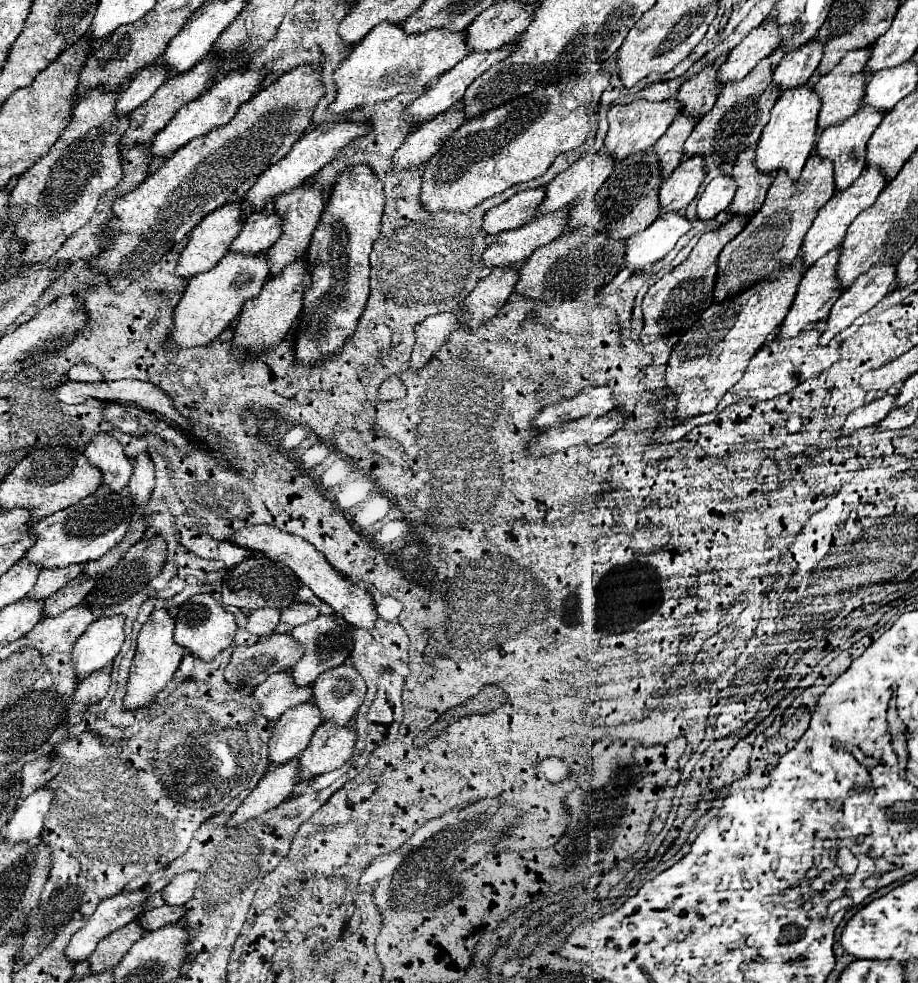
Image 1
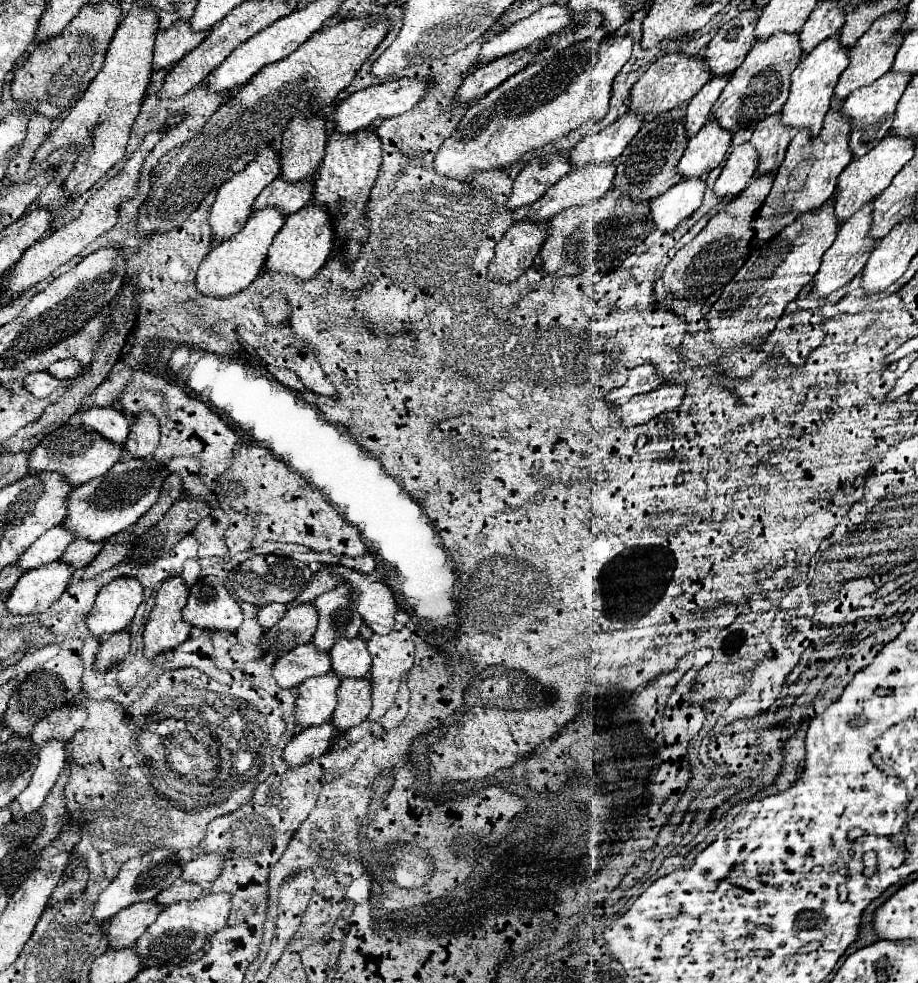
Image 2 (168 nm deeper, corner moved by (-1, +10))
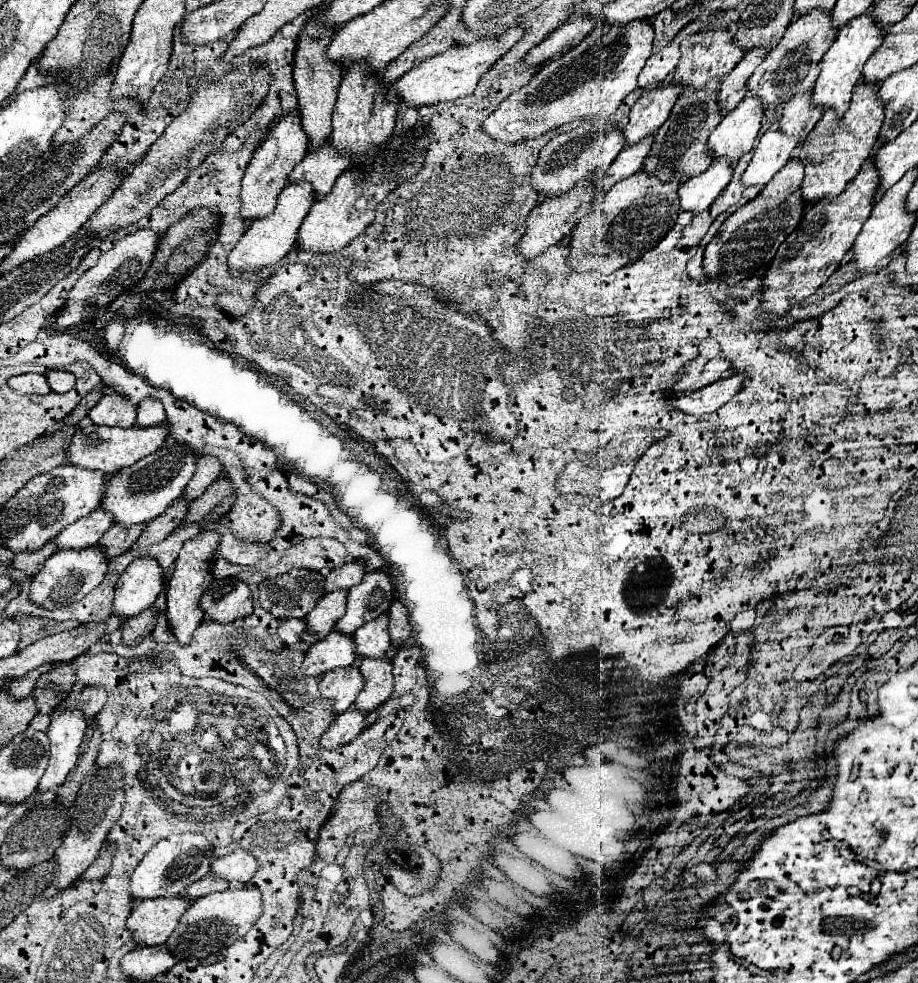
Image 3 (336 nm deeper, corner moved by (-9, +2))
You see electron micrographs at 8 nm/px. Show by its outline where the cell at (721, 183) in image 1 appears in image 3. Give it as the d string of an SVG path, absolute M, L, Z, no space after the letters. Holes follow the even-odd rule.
M771 127L759 139L753 159L741 177L743 185L767 185L773 175L789 161L799 137L789 137L777 127Z

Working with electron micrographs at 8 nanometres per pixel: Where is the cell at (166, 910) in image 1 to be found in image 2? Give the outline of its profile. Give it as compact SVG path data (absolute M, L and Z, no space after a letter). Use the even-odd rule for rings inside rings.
M177 881L175 885L171 885L163 893L159 893L159 897L155 901L159 905L167 907L167 905L173 905L177 901L191 901L191 899L195 901L195 897L201 897L201 895L203 895L203 887L201 885L191 885L191 883Z

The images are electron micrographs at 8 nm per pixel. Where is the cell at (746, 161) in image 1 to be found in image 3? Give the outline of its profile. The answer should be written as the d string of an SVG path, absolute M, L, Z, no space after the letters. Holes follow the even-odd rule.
M807 89L807 93L799 93L799 97L791 97L779 121L779 129L787 135L799 137L801 139L799 143L803 143L803 139L809 135L809 131L823 115L823 109L815 109L815 105L811 105L811 93L813 89Z

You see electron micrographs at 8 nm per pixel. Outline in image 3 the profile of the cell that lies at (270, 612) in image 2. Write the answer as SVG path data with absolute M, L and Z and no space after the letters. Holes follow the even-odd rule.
M285 619L281 621L281 627L277 631L277 635L281 637L281 641L285 645L295 645L301 641L301 635L305 633L307 623L303 619Z

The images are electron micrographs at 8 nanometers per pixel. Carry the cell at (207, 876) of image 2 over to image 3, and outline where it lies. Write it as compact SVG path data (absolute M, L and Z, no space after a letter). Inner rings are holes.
M237 849L225 857L217 857L211 865L211 873L221 877L221 879L227 879L231 883L239 881L239 883L247 883L255 871L259 871L261 867L261 861L251 853L251 851L245 851L245 849Z

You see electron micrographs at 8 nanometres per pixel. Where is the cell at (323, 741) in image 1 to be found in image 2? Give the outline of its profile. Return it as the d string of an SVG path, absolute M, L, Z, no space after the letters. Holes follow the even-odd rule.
M345 679L337 689L337 699L339 701L333 711L331 723L341 735L367 719L371 709L371 681Z

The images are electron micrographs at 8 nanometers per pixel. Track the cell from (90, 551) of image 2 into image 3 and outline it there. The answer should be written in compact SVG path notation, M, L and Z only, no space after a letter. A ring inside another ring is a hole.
M113 525L113 527L101 537L99 545L105 547L105 553L107 553L109 559L111 559L111 557L117 557L117 555L121 555L123 551L127 551L127 549L137 541L137 537L143 533L145 527L147 527L147 525L135 525L135 527L131 527L131 529L123 529L123 525Z

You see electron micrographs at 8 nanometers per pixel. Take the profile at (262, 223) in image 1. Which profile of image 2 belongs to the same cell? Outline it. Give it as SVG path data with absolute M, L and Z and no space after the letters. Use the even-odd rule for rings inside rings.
M277 177L271 185L267 185L261 195L253 203L253 213L265 207L277 207L285 217L291 213L303 209L313 195L313 181L305 179L301 183L287 183L281 177Z

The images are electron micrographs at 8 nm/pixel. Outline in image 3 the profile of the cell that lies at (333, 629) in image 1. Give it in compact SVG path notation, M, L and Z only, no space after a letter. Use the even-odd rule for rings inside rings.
M369 571L363 581L355 587L349 589L349 603L347 603L347 613L337 621L337 629L343 633L355 633L357 627L361 627L367 621L373 621L375 617L379 617L381 613L385 613L389 609L393 601L393 581L385 571Z

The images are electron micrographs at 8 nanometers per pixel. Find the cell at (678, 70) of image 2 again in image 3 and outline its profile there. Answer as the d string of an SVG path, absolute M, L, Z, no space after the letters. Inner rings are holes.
M703 29L695 35L689 35L681 43L681 59L675 71L675 81L681 87L695 87L701 89L711 79L723 79L731 73L731 69L743 59L745 51L743 47L735 45L735 37L729 33L729 29Z

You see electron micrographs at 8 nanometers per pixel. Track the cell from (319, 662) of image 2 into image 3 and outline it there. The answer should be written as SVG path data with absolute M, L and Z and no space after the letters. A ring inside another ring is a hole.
M333 629L323 641L307 651L301 671L305 675L323 675L331 669L353 665L355 659L355 641L351 641L351 637L343 637L343 633L335 633Z

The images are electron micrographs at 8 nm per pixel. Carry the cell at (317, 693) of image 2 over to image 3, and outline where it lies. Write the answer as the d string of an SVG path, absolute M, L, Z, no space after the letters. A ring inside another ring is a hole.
M349 665L347 669L333 669L331 673L325 673L319 683L321 695L335 701L333 703L335 713L347 711L361 689L363 689L363 677L357 665Z

